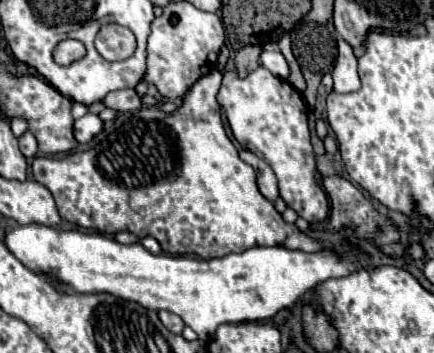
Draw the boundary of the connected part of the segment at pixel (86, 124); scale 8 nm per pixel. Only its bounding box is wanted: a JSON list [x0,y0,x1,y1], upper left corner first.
[74,113,104,143]

